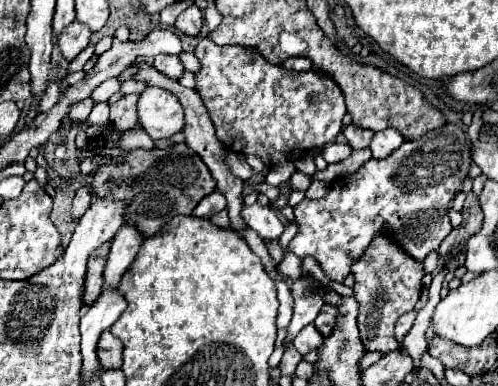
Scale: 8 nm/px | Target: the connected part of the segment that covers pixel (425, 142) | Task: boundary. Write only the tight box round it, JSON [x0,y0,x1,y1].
[289,124,473,282]

